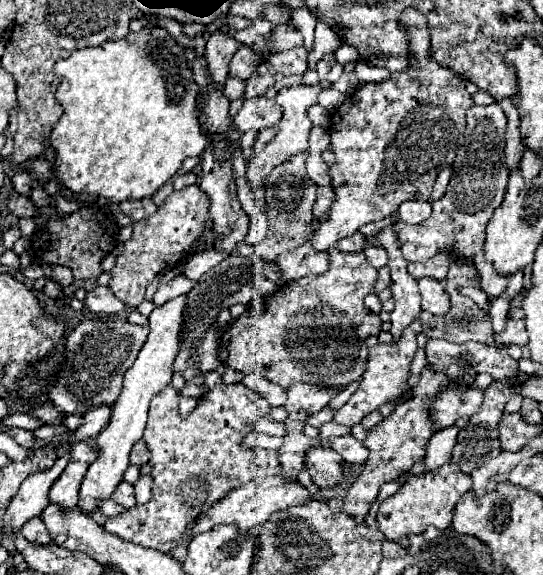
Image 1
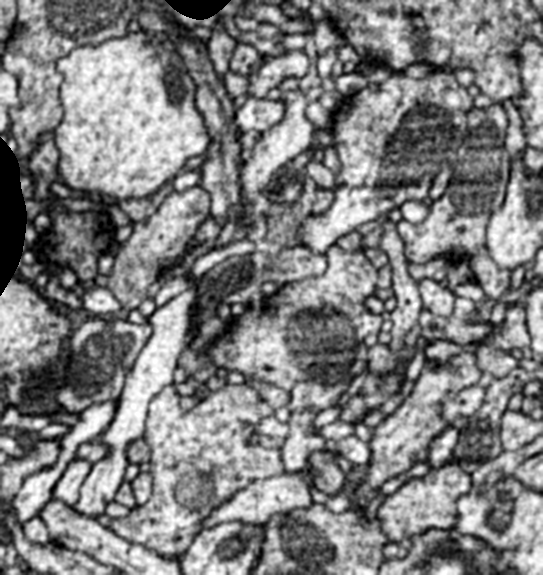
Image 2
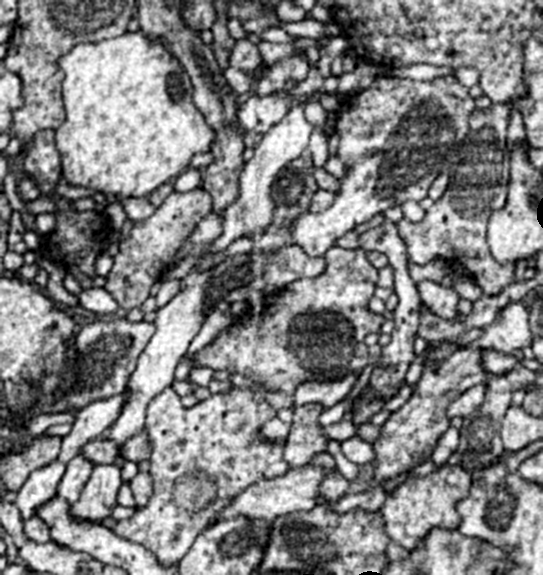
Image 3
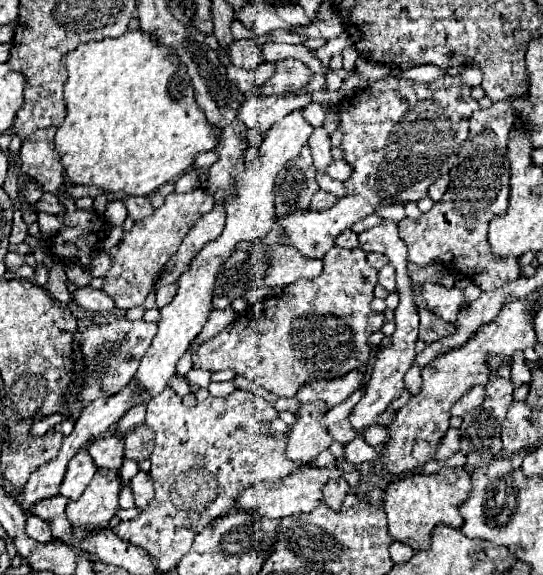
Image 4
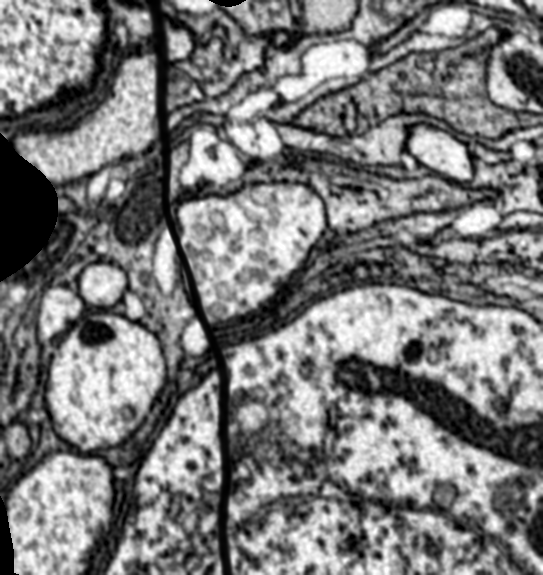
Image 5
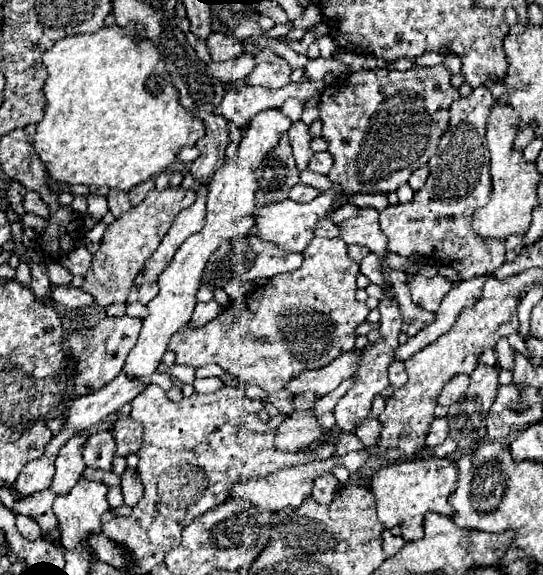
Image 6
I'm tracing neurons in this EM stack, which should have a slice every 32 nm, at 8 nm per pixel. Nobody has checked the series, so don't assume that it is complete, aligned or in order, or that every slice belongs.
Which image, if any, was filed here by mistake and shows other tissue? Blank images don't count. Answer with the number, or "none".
5

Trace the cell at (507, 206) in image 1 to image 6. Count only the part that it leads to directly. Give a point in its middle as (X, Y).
(513, 181)

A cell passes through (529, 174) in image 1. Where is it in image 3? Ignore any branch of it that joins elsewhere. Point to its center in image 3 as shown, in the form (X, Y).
(537, 158)

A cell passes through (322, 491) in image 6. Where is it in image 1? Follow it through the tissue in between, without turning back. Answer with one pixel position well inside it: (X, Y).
(324, 465)

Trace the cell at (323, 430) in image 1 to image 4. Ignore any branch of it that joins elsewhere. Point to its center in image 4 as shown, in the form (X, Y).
(341, 432)

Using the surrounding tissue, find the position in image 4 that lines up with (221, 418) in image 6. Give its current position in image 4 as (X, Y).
(235, 424)

